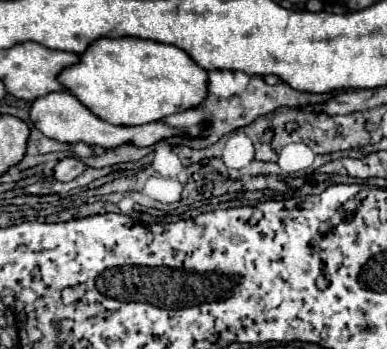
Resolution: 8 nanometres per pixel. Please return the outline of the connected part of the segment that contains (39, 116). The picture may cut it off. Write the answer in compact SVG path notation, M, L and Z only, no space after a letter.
M52 92L44 98L38 98L32 102L32 110L30 110L30 120L34 122L34 126L48 138L58 140L58 142L86 142L92 146L100 146L100 148L118 148L122 144L134 144L134 146L154 146L160 140L172 138L172 136L182 136L182 138L202 138L206 126L206 120L202 120L200 124L188 126L188 128L174 128L174 126L166 126L160 122L150 122L150 124L142 124L142 126L114 126L106 120L100 120L98 116L94 116L76 96L68 94L68 92Z

